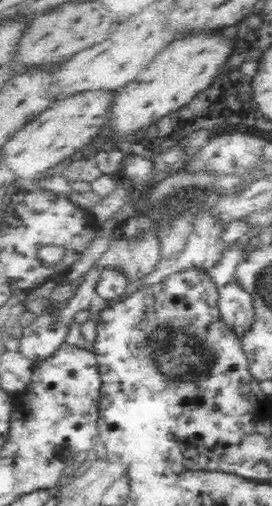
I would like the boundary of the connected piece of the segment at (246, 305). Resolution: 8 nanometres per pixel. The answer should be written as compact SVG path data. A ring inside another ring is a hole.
M235 282L218 289L218 311L225 327L236 333L239 339L251 331L253 322L256 320L256 312L252 296L237 286Z

